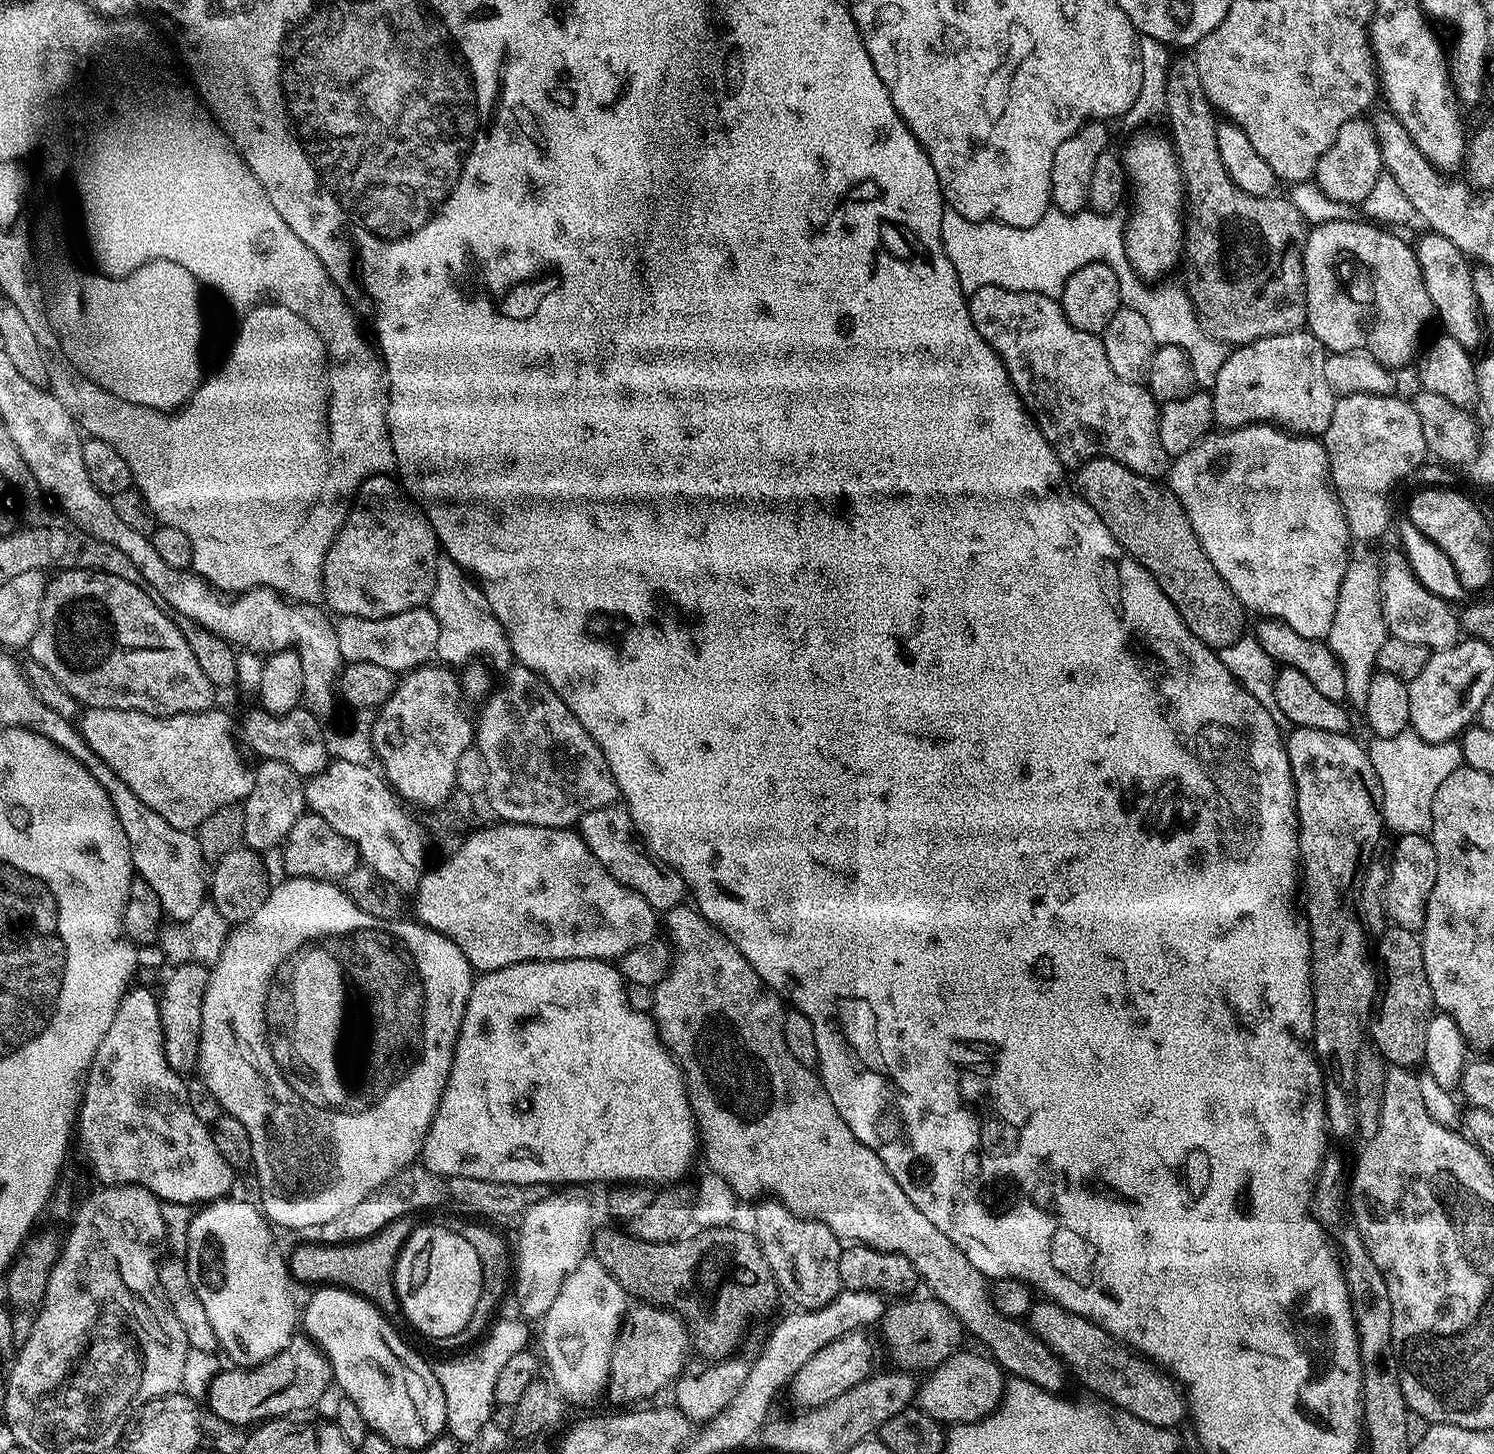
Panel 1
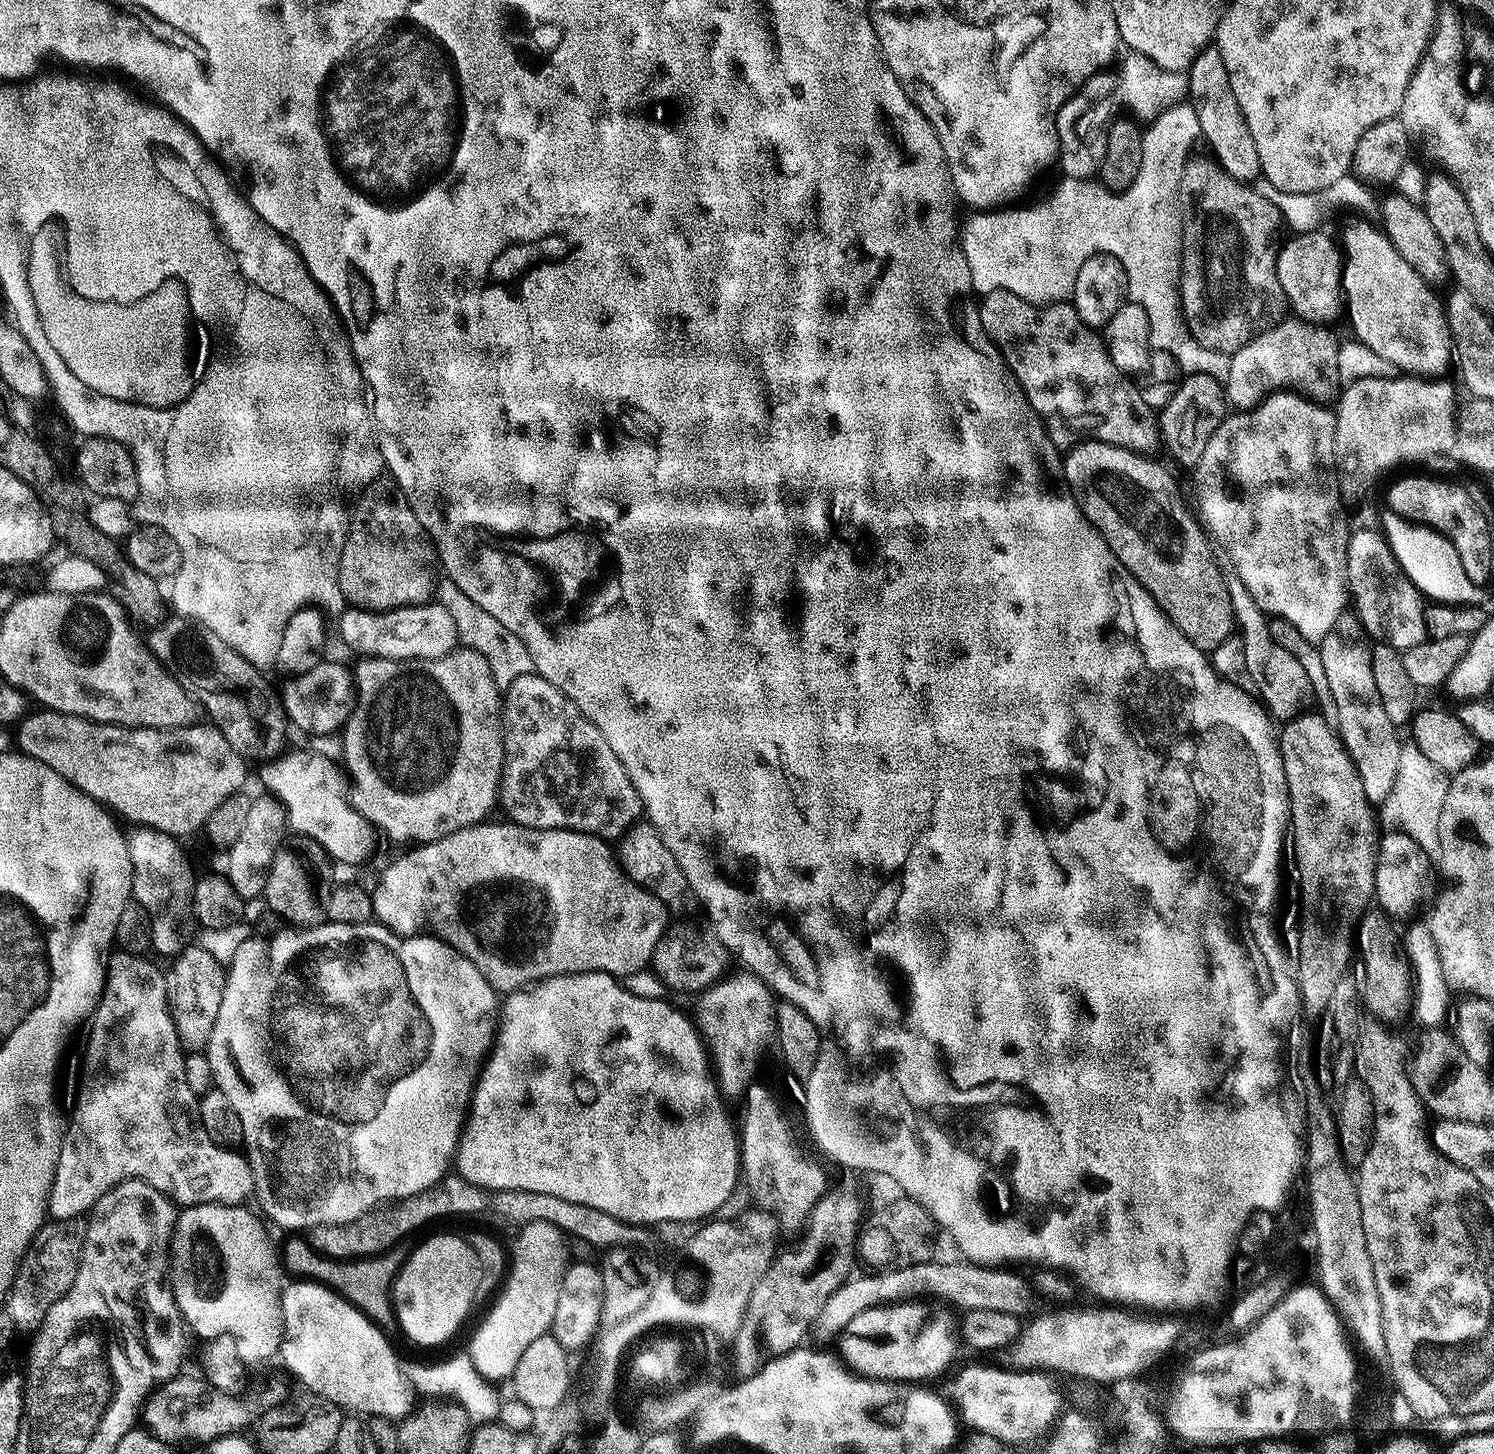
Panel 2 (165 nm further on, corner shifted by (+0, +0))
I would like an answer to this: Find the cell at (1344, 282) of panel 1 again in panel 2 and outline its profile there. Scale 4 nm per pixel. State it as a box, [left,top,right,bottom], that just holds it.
[1276,230,1342,325]

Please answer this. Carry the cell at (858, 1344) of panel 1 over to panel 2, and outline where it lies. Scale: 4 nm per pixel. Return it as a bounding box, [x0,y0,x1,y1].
[838,1299,958,1382]

